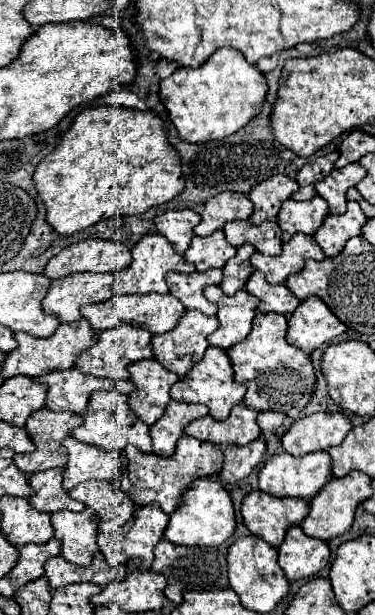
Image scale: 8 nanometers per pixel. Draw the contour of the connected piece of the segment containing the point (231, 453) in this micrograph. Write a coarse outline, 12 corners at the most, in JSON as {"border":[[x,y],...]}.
{"border":[[266,439],[224,447],[222,481],[252,473],[266,455]]}

